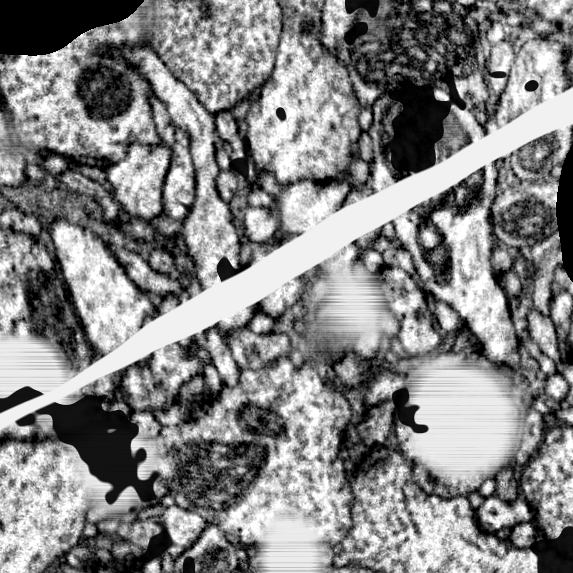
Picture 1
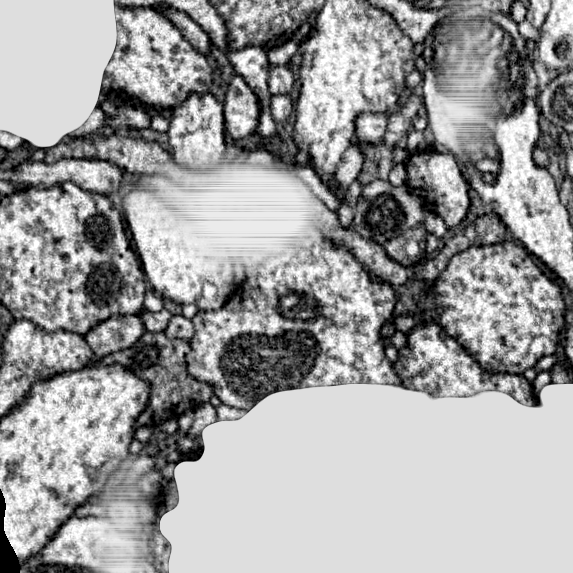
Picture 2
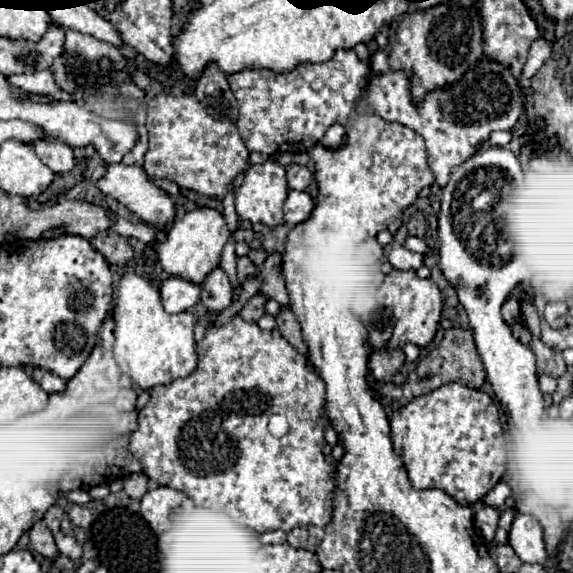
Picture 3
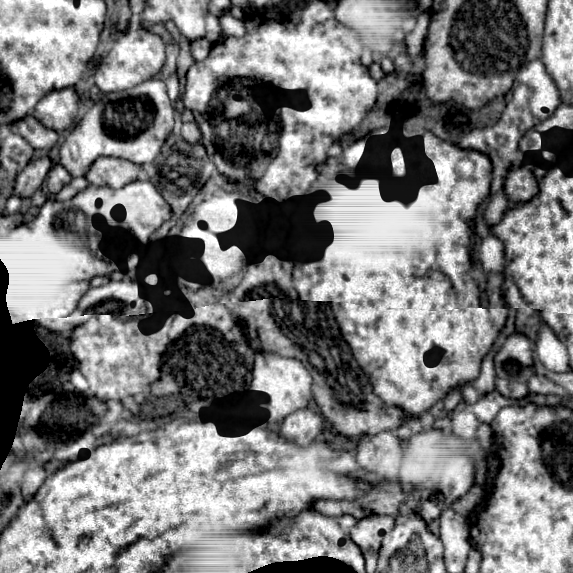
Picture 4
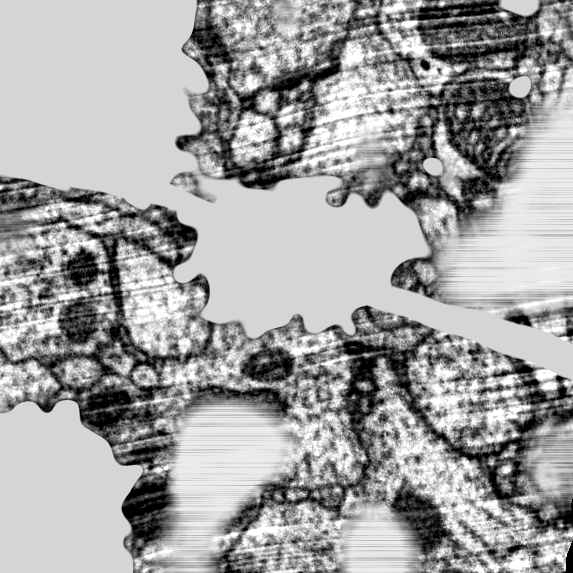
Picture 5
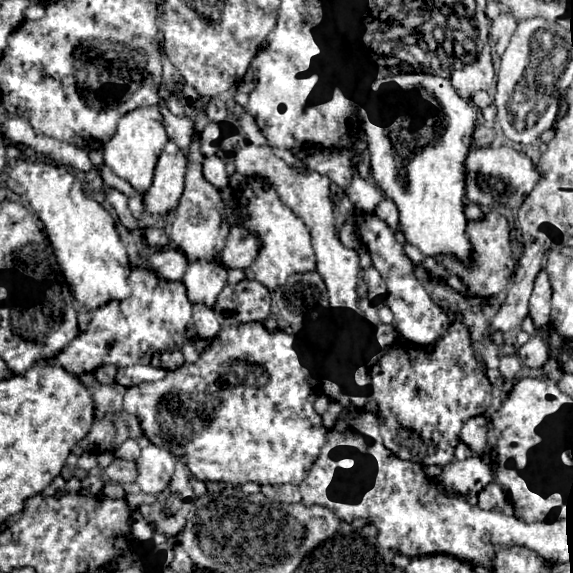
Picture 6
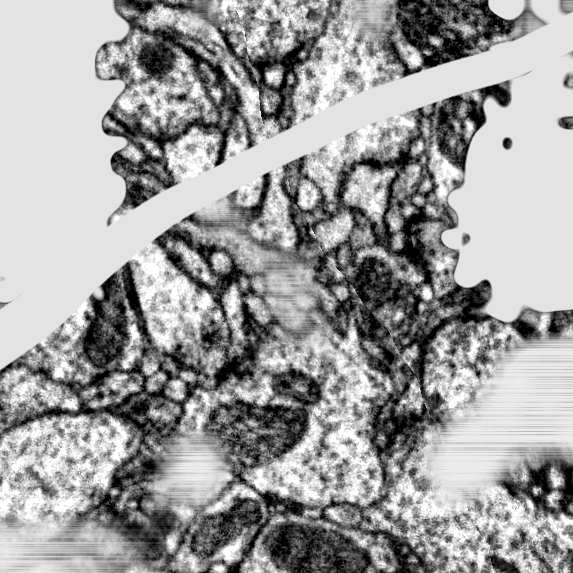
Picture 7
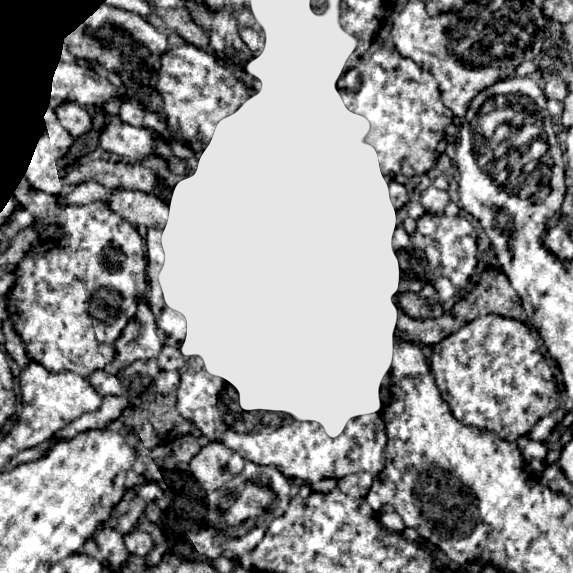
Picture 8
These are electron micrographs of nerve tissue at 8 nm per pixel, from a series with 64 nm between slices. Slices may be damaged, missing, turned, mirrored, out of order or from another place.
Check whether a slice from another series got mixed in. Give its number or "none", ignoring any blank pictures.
4

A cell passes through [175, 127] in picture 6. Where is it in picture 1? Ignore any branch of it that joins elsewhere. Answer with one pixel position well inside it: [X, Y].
[162, 118]

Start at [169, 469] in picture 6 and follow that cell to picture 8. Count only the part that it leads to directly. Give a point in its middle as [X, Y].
[214, 467]

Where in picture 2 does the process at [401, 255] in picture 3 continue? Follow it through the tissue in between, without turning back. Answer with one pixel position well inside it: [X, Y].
[417, 142]

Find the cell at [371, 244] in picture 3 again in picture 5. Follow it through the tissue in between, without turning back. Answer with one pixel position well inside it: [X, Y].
[365, 185]

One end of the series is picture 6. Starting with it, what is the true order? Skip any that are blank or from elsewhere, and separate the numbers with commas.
6, 1, 7, 2, 5, 8, 3

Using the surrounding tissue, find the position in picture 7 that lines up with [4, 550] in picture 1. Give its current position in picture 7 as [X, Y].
[36, 503]

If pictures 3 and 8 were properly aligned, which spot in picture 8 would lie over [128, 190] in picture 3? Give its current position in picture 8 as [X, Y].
[152, 150]

